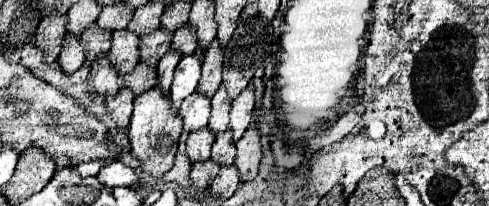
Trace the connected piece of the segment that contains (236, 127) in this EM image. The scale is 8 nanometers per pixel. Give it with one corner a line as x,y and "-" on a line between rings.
248,85
234,101
232,101
232,111
230,111
230,131
232,131
232,141
236,143
242,133
248,129
252,121
252,109
254,109
254,93
252,85

